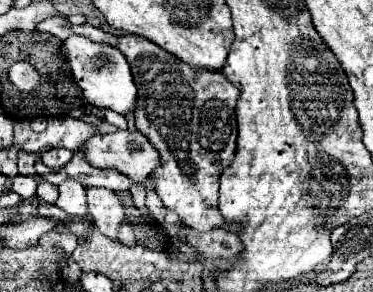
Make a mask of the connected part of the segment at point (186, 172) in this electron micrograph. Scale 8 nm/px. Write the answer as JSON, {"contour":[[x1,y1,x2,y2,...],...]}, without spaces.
{"contour":[[63,17,45,19,41,25,37,25,37,31,55,35,59,39,83,35,91,41,111,45,127,57,137,85,135,127,163,157,163,167,153,171,159,199,165,207,175,211,185,225,197,231,209,231,215,227,227,229,229,225,217,209,219,175,227,163,231,163,235,153,235,101,239,97,239,89,219,71,195,69,139,35,117,37,93,25,71,25]]}

